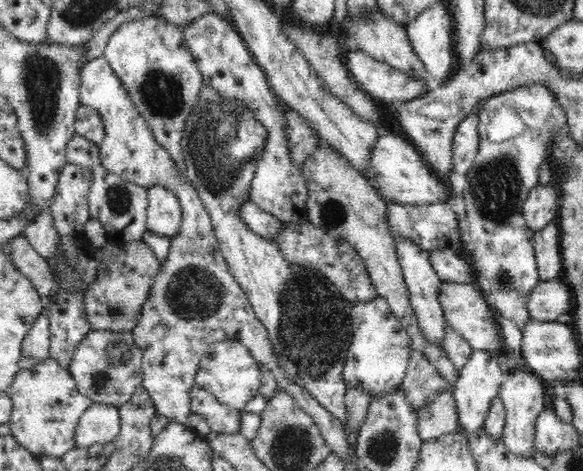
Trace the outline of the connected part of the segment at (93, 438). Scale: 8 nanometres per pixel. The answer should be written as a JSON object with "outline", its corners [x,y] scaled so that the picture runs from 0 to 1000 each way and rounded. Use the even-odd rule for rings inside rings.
{"outline":[[[175,856],[160,860],[137,885],[130,904],[127,951],[151,951],[196,938],[208,915],[204,868]]]}

